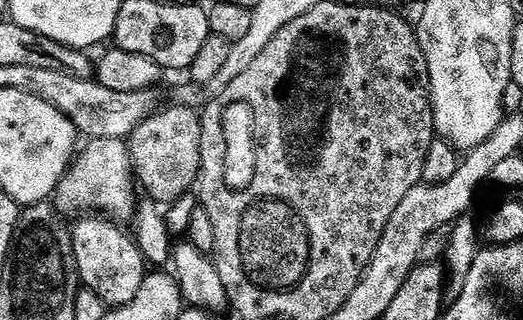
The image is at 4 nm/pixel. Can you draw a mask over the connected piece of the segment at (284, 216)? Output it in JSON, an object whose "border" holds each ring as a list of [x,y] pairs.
{"border":[[[261,193],[259,197],[253,197],[249,203],[241,203],[241,217],[237,225],[231,229],[237,229],[237,245],[241,249],[241,269],[247,273],[251,285],[261,287],[263,291],[265,289],[281,291],[303,275],[313,243],[307,243],[307,231],[297,211],[271,203],[271,199],[263,195],[277,195],[277,193]]]}

